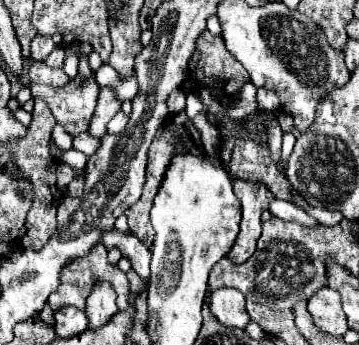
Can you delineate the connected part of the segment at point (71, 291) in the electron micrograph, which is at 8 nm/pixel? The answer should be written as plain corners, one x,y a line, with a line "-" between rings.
96,245
96,249
92,249
92,255
88,257
82,257
80,261
72,261
72,265
68,265
68,269
64,269
62,277
60,277
60,287
56,293
50,295
50,305
52,309
58,309
58,307
64,307
64,305
74,305
78,309
84,309
86,307
86,299
90,295
90,291
94,289
94,285
98,281
108,281
114,291
118,293
118,309
120,311
126,311
130,307
130,283
128,283
128,277
124,271
118,269
118,265
112,265
108,261
108,251
104,249
104,245

